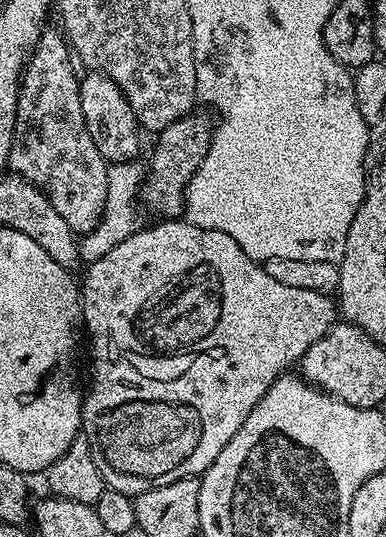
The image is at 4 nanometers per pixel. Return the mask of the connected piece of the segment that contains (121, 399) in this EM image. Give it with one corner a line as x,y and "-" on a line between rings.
160,219
152,224
156,225
150,226
149,229
137,228
136,232
131,233
126,239
122,239
122,243
118,243
107,255
102,255
102,259
91,262
85,268
88,270
84,273
84,285
82,281
82,325
86,333
88,329
89,335
92,336
92,386
89,389
87,386
86,396
82,401
82,433
90,443
94,463
98,463
98,471
102,471
105,486
114,491
122,491
133,499
142,491
150,491
154,487
166,487
166,483
174,483
183,477
200,477
205,473
210,467
210,463
214,463
214,459
218,459
218,451
222,451
222,447
226,447
226,443
230,443
230,439
234,439
234,431
238,431
238,427
242,427
242,423
246,423
246,415
250,415
250,411
254,411
258,399
262,399
262,395
266,395
266,391
270,391
270,387
277,379
283,377
299,362
300,356
307,351
310,343
318,343
318,339
327,335
338,321
338,305
329,294
305,288
286,287
285,284
278,283
273,276
266,273
263,264
252,261
250,255
246,255
242,251
242,247
238,247
238,243
234,243
234,239
230,239
230,235
225,235
222,231
198,227
187,219

